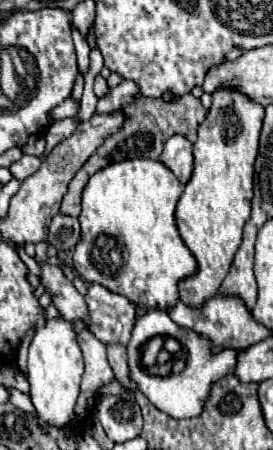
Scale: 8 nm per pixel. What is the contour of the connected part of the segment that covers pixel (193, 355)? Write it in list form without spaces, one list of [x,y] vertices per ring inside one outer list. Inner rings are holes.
[[[152,309],[148,313],[144,313],[142,317],[136,319],[136,325],[134,325],[134,331],[132,331],[132,339],[128,343],[128,363],[130,363],[130,377],[138,383],[138,389],[148,397],[148,401],[158,407],[160,411],[164,411],[166,415],[174,417],[174,419],[188,419],[188,417],[196,417],[198,413],[202,413],[204,409],[204,403],[208,401],[210,397],[210,389],[214,385],[214,381],[220,381],[222,377],[226,377],[232,369],[234,369],[234,361],[238,361],[238,349],[222,349],[218,353],[212,351],[212,341],[208,337],[202,337],[200,333],[192,331],[192,329],[182,329],[180,325],[176,325],[170,315],[164,311],[164,309]],[[152,337],[162,337],[164,341],[166,339],[176,339],[178,341],[178,351],[170,353],[164,349],[164,343],[162,343],[162,349],[156,353],[154,359],[146,359],[146,343],[152,339]]]

